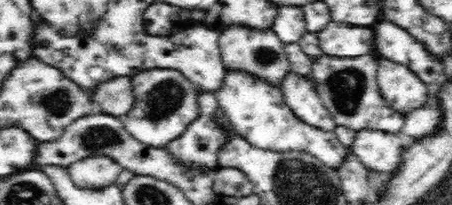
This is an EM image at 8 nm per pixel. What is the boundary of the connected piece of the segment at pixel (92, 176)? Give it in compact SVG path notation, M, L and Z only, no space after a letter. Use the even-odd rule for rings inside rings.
M106 155L88 156L88 159L71 163L70 177L81 188L100 188L114 184L122 166Z

